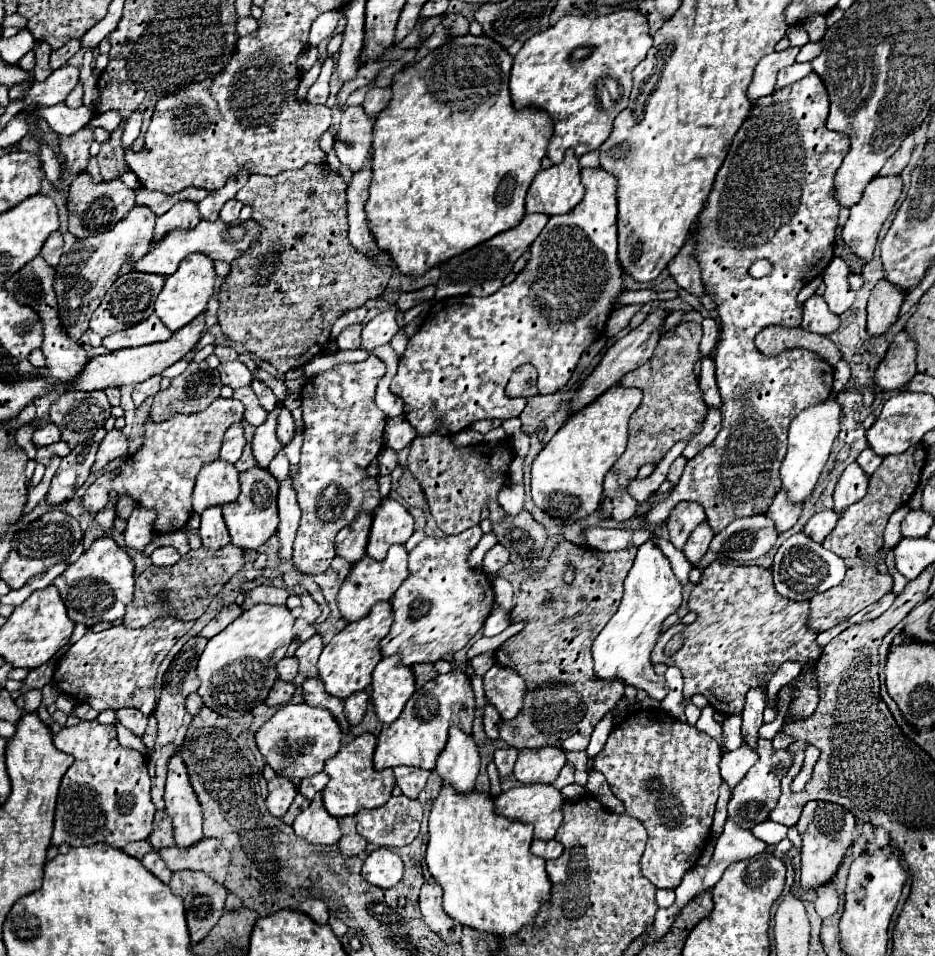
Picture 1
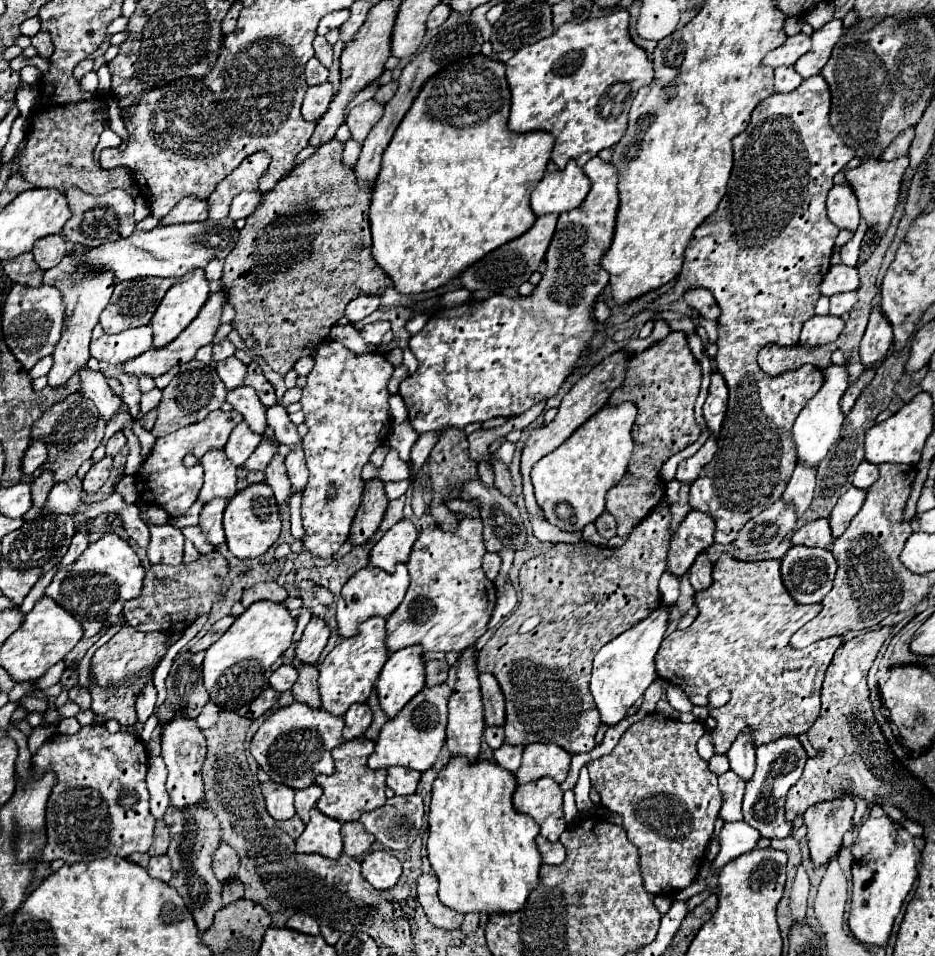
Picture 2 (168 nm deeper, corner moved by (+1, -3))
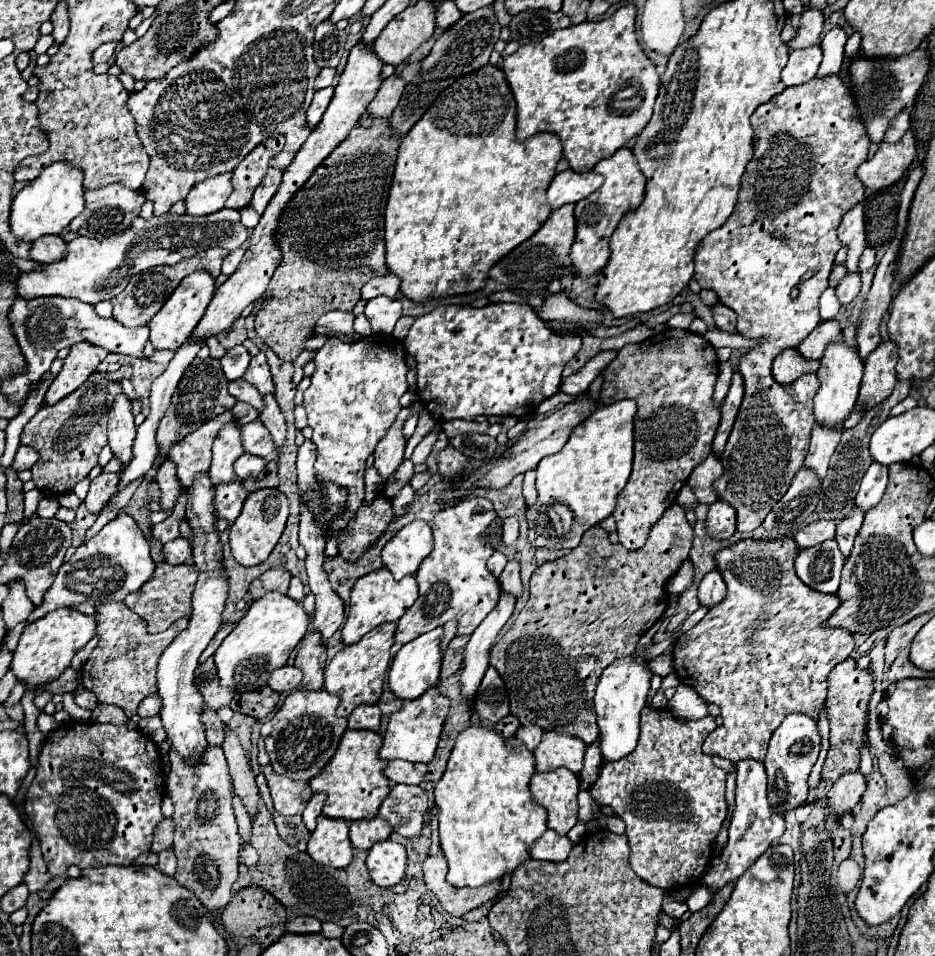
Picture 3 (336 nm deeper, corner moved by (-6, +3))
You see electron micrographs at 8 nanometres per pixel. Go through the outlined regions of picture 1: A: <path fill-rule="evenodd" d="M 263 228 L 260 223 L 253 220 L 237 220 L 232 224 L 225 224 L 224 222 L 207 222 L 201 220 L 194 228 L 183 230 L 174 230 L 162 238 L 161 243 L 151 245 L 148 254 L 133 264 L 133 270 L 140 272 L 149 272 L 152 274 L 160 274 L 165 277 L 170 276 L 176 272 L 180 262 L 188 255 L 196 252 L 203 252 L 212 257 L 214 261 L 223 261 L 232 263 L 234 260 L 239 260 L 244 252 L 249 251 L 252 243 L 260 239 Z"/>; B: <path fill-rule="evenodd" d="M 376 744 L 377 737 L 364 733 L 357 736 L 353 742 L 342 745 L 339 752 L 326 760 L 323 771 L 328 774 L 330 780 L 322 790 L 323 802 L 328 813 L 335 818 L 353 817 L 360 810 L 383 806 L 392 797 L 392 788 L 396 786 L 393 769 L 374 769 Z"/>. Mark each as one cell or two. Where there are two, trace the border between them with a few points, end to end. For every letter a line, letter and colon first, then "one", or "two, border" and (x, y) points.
A: one
B: one

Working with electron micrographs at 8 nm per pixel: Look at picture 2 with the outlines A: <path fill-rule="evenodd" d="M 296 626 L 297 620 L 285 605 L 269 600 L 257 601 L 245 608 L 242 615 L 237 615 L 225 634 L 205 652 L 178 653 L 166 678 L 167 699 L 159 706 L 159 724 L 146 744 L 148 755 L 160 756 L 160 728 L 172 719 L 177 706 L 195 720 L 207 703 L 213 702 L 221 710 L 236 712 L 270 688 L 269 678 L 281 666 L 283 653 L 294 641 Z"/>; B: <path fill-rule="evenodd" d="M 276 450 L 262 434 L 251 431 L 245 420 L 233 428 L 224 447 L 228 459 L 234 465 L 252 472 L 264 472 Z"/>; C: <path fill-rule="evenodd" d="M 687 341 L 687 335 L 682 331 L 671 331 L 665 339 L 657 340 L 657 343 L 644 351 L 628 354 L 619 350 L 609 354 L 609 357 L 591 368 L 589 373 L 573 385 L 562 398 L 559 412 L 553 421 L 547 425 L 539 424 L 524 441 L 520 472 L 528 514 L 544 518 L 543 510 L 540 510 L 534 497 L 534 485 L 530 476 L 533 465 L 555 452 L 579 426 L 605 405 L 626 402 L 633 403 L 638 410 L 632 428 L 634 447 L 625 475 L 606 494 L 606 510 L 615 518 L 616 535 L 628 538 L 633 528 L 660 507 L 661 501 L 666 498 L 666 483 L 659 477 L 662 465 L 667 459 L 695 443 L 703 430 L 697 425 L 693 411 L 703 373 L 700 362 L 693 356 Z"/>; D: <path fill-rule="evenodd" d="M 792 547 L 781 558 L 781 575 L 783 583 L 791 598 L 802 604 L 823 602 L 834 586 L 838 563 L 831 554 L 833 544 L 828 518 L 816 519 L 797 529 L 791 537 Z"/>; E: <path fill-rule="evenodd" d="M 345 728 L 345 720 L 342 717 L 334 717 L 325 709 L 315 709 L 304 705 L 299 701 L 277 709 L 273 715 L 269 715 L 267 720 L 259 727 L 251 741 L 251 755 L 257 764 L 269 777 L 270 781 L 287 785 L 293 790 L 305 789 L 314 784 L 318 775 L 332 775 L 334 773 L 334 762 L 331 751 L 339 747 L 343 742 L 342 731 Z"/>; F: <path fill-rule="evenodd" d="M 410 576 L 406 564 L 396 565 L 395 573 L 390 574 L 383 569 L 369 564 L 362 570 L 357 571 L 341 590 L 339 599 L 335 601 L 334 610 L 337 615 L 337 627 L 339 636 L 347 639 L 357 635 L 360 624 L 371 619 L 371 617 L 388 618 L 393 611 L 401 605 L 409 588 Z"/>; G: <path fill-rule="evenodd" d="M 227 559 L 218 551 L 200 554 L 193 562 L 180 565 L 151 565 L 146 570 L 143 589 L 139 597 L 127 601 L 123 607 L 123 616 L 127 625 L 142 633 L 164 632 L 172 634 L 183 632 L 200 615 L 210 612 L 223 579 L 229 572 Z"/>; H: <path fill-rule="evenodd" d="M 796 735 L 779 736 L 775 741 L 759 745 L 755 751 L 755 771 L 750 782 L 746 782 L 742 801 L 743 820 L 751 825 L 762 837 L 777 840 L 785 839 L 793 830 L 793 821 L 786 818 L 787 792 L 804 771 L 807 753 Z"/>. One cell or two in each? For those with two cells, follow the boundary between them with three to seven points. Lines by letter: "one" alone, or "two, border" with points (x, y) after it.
A: two, border (204, 652), (201, 674), (202, 682), (208, 692), (210, 701)
B: two, border (264, 438), (253, 453), (240, 467)
C: two, border (630, 354), (626, 361), (624, 378), (621, 384), (608, 396), (608, 403)
D: two, border (793, 546), (804, 545), (829, 548)
E: one
F: one
G: one
H: one

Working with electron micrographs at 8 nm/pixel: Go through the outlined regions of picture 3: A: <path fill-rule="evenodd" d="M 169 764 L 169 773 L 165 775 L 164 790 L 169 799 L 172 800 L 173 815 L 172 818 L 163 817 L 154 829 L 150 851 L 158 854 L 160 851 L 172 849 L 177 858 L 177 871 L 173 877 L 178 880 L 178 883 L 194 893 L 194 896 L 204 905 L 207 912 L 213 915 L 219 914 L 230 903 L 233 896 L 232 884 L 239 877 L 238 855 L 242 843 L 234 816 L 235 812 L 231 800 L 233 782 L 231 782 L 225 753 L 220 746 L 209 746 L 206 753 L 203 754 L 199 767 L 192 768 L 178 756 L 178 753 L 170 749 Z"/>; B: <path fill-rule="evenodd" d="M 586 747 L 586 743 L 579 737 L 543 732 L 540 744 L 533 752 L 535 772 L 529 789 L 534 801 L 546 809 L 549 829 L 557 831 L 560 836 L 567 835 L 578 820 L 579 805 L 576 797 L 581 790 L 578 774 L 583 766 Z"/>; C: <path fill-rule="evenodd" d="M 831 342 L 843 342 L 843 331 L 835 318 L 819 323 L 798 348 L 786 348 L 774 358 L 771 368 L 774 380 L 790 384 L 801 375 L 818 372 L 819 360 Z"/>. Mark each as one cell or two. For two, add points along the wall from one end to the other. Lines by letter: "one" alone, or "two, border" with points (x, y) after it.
A: two, border (172, 818), (174, 832), (171, 848)
B: two, border (535, 772), (549, 771), (563, 766), (577, 775)
C: two, border (798, 348), (807, 358), (819, 359)

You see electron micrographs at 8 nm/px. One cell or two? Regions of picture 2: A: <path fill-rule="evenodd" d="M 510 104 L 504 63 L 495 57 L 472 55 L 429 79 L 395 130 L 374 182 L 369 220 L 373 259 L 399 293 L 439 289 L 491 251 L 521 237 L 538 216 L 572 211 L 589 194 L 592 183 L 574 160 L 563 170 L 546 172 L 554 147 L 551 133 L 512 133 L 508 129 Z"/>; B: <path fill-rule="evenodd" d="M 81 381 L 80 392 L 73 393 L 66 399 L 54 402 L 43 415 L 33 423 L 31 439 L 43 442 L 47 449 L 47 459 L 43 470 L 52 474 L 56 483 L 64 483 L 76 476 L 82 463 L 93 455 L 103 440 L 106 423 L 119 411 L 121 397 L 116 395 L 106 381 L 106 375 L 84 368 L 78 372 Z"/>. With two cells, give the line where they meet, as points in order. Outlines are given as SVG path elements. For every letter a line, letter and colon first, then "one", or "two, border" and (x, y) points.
A: two, border (545, 171), (529, 198), (530, 209), (537, 216)
B: two, border (80, 391), (95, 406), (105, 424)

